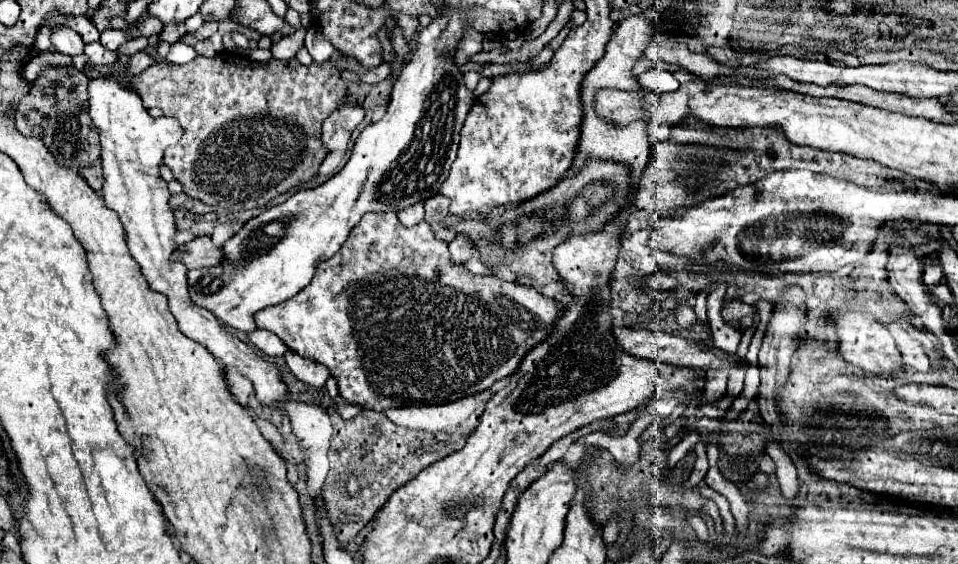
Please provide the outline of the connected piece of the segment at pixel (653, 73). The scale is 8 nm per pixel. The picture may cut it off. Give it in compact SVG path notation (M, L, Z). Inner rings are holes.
M654 66L652 70L646 70L644 74L640 74L638 80L642 82L642 86L646 86L646 78L658 78L658 90L656 92L660 92L660 94L674 92L680 86L680 82L674 78L674 74L662 66Z

